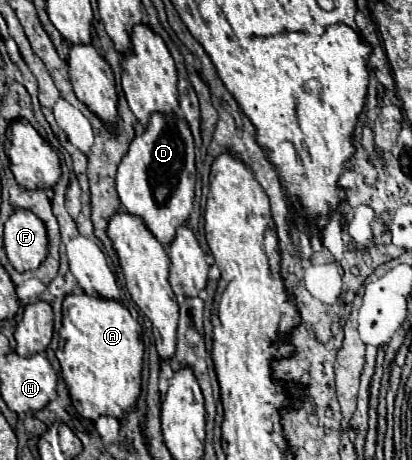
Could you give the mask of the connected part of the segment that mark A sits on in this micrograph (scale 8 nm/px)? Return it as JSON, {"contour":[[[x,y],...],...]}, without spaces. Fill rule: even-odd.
{"contour":[[[84,292],[70,294],[64,300],[64,318],[60,328],[56,358],[62,366],[64,382],[70,390],[74,408],[86,420],[112,416],[122,420],[136,408],[142,382],[142,328],[132,314],[114,300],[92,298]]]}

